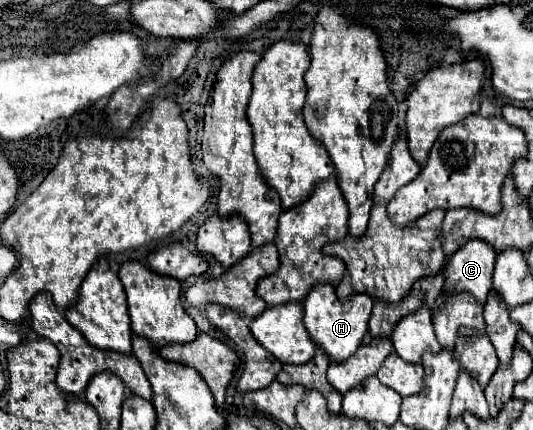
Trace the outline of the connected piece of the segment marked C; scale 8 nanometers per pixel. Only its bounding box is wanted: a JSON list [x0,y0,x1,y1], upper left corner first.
[446,241,496,303]

